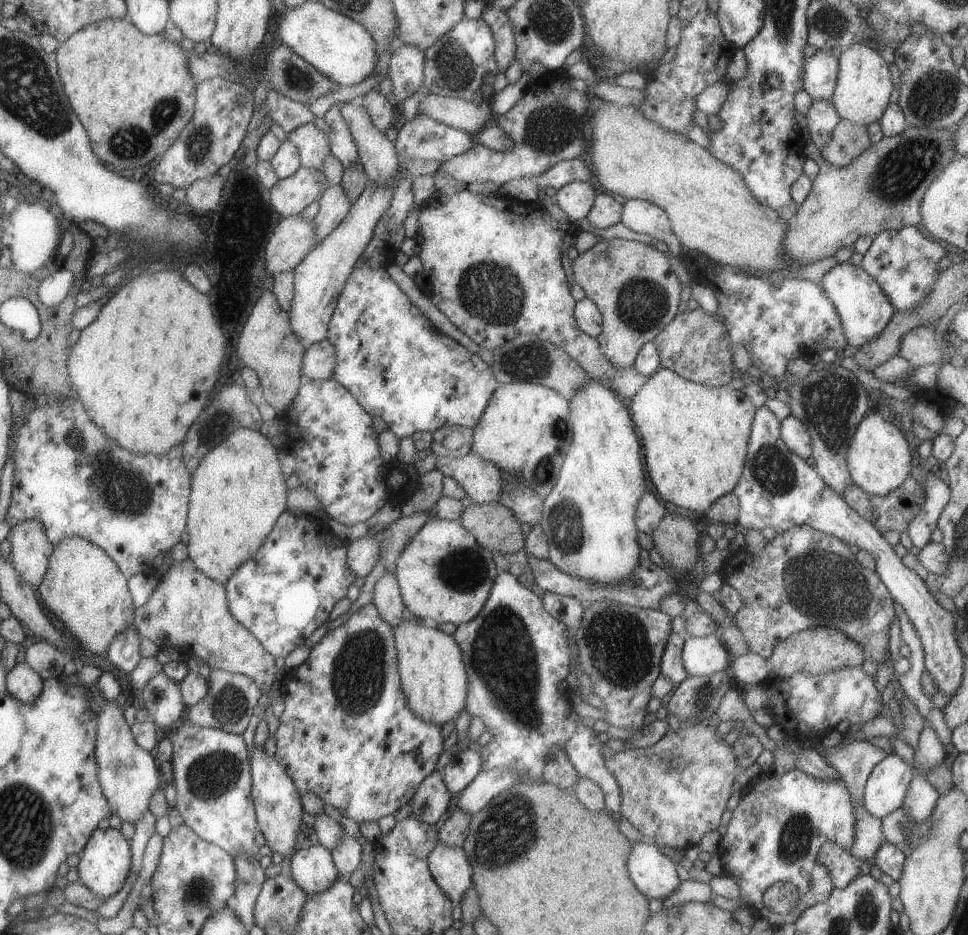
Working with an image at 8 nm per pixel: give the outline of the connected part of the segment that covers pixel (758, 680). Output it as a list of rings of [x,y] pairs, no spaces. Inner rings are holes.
[[[748,651],[746,654],[735,657],[733,662],[732,672],[744,688],[765,683],[769,676],[767,659],[755,652]]]

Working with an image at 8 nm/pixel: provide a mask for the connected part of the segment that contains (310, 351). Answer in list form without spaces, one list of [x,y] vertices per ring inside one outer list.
[[[326,338],[309,346],[302,361],[304,380],[325,381],[333,378],[336,366],[334,345]]]

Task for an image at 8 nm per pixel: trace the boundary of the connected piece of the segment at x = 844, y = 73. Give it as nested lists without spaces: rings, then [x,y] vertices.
[[[866,43],[853,44],[839,57],[839,73],[831,103],[840,118],[859,125],[878,122],[890,104],[890,94],[896,87],[891,79],[889,64],[882,55]]]

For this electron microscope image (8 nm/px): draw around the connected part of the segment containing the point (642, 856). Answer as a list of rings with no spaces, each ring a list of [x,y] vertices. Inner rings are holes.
[[[649,840],[633,843],[627,864],[634,884],[648,900],[670,898],[679,889],[684,876],[679,864],[663,855]]]

